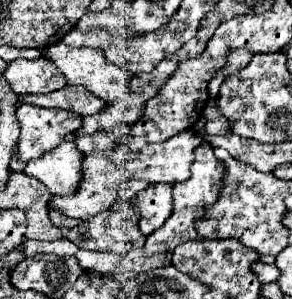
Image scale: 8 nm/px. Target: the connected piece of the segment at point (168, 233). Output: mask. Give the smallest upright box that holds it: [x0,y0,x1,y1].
[111,142,225,282]

